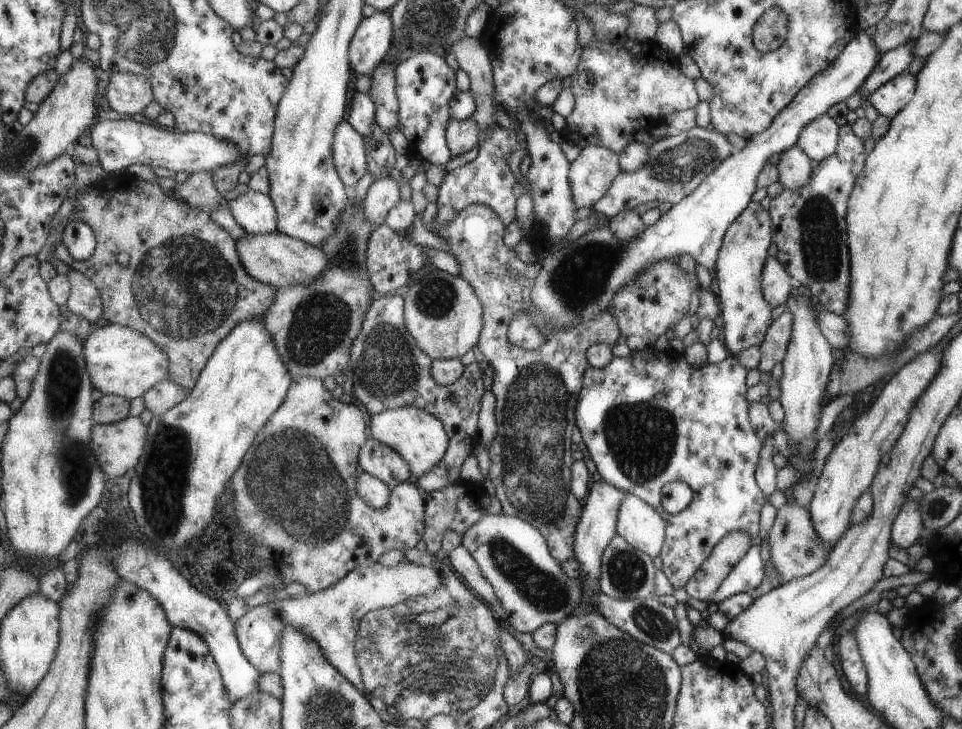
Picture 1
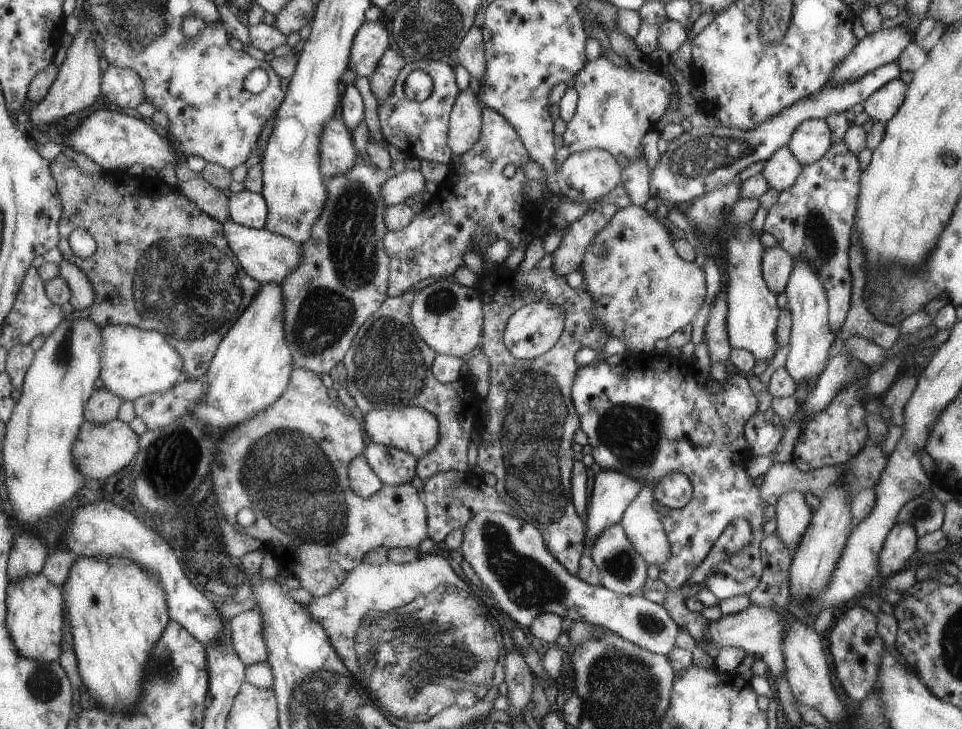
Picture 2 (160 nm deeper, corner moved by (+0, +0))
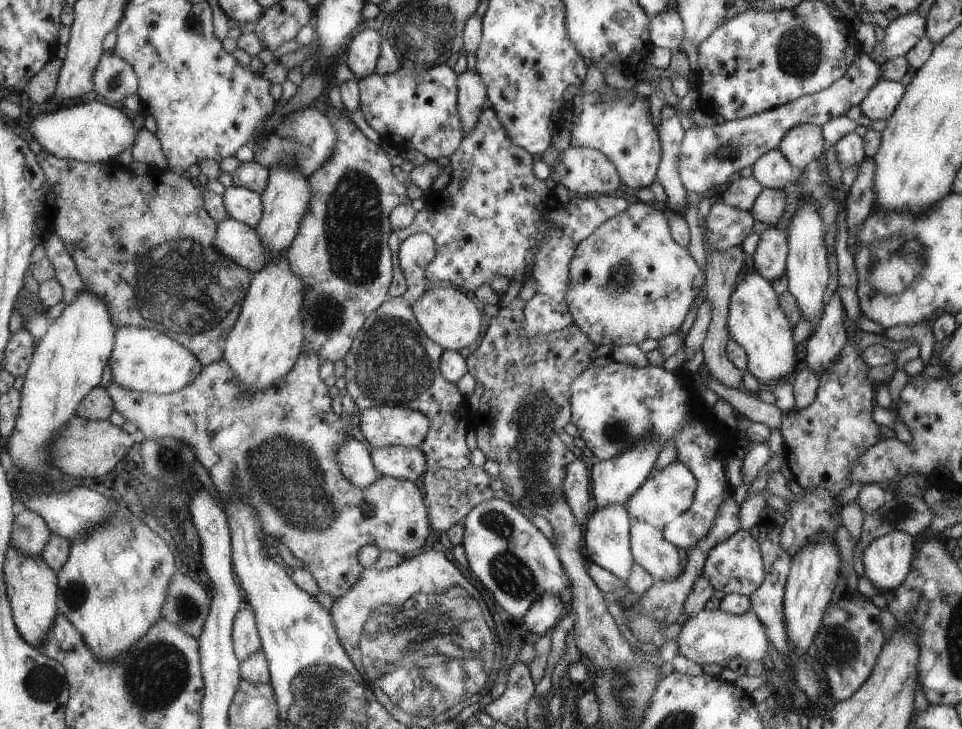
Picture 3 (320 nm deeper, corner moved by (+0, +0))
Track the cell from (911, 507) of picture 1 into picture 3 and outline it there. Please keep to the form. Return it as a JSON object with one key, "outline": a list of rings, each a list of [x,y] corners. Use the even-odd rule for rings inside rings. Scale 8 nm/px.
{"outline":[[[901,531],[885,533],[861,552],[863,575],[882,593],[896,589],[908,576],[914,554],[913,536]]]}

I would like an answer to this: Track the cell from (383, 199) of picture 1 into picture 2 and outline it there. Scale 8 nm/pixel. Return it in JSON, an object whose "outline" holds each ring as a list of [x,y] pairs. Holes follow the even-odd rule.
{"outline":[[[406,169],[402,173],[389,178],[382,186],[381,192],[388,208],[404,203],[405,200],[409,200],[415,194],[423,194],[425,201],[427,201],[433,198],[433,195],[426,190],[428,181],[420,170]]]}

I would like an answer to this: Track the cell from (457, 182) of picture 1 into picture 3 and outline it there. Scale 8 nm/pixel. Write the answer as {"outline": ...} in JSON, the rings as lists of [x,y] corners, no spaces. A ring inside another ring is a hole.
{"outline":[[[485,106],[476,128],[465,135],[457,154],[451,156],[451,162],[469,162],[468,173],[453,176],[446,189],[427,195],[426,203],[416,214],[415,220],[407,228],[394,230],[390,236],[390,246],[396,262],[390,288],[391,298],[405,294],[408,289],[408,280],[400,263],[400,246],[415,233],[429,233],[438,246],[435,260],[426,264],[431,285],[450,284],[475,294],[482,286],[490,285],[499,276],[504,276],[509,282],[521,282],[522,286],[527,280],[534,280],[535,295],[528,300],[524,310],[526,317],[520,329],[521,340],[527,340],[534,346],[537,337],[567,330],[571,324],[566,299],[570,285],[569,265],[576,246],[602,222],[627,209],[630,201],[623,197],[596,195],[571,196],[567,203],[560,202],[547,182],[537,178],[534,173],[535,160],[531,155],[528,150],[512,141],[493,106]]]}

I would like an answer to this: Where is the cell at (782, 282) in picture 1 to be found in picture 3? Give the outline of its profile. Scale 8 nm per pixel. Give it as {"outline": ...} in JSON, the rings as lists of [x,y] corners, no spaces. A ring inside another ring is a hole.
{"outline":[[[769,226],[759,235],[752,266],[764,279],[779,278],[784,274],[787,253],[785,230]]]}

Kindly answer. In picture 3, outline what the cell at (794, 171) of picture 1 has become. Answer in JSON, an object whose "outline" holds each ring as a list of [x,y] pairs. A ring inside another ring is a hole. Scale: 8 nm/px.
{"outline":[[[777,148],[763,153],[751,165],[752,177],[762,188],[785,189],[791,184],[796,173]]]}

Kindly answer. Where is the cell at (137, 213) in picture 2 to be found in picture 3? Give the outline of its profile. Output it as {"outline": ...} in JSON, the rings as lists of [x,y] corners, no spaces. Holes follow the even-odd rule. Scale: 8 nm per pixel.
{"outline":[[[45,149],[37,154],[42,169],[44,170],[49,184],[52,184],[58,200],[58,215],[55,221],[56,232],[61,235],[69,252],[76,259],[77,266],[85,279],[86,288],[97,293],[110,304],[110,311],[113,322],[118,327],[134,326],[150,329],[158,329],[163,334],[177,339],[183,346],[192,350],[197,358],[200,358],[203,366],[210,365],[212,362],[220,361],[224,358],[224,352],[228,336],[240,317],[244,300],[248,296],[249,287],[252,285],[254,274],[247,270],[220,250],[216,250],[214,240],[216,237],[218,222],[209,214],[205,206],[204,191],[201,186],[193,186],[191,180],[183,178],[180,174],[171,169],[158,170],[148,169],[146,173],[137,175],[130,167],[122,166],[117,159],[98,163],[86,163],[83,161],[74,161],[71,159],[62,159],[55,154],[47,153]]]}

